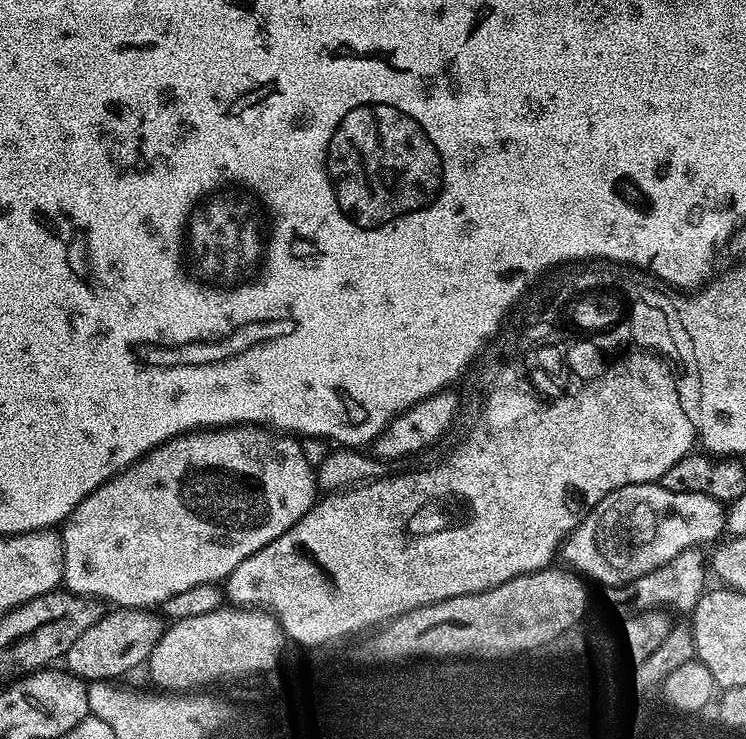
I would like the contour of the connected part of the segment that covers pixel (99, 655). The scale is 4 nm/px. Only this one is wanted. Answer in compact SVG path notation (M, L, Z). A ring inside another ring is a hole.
M122 607L105 611L103 618L94 626L90 626L90 630L86 630L86 634L81 634L78 637L78 642L74 642L74 646L70 646L66 657L67 671L71 672L73 676L79 676L85 682L115 681L117 678L122 678L118 676L124 676L127 672L134 671L139 664L141 667L147 661L148 655L154 650L158 638L162 638L166 627L165 621L159 615L156 617L154 613L155 611L146 608Z

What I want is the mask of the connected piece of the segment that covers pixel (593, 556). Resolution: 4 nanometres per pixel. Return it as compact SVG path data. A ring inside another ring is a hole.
M659 482L622 486L606 498L602 498L602 502L598 502L596 509L587 516L583 524L579 524L564 541L563 563L569 569L585 577L590 576L600 584L633 584L635 580L642 578L642 574L650 574L658 570L658 566L666 566L670 558L678 558L682 550L708 546L711 540L719 541L719 536L725 535L728 526L728 511L725 501L715 500L697 492L666 490Z

